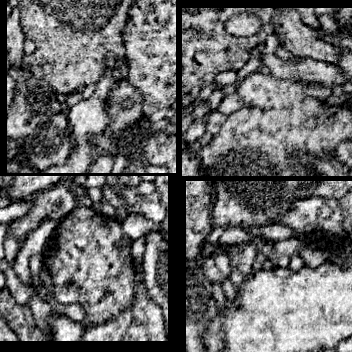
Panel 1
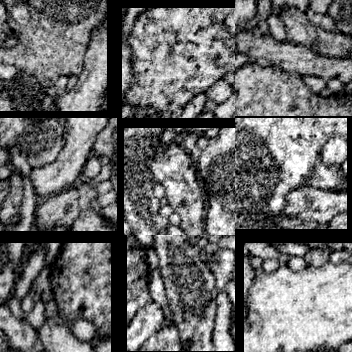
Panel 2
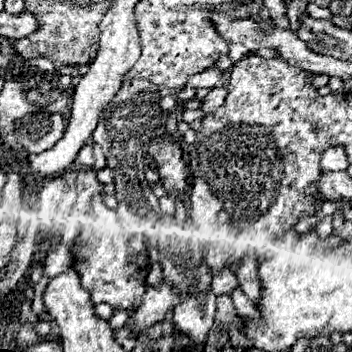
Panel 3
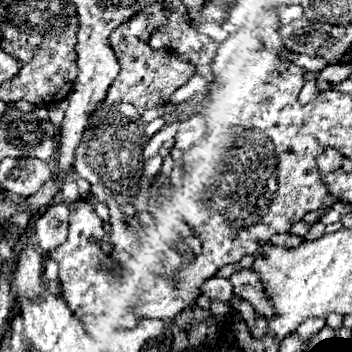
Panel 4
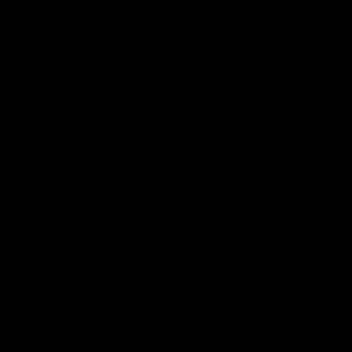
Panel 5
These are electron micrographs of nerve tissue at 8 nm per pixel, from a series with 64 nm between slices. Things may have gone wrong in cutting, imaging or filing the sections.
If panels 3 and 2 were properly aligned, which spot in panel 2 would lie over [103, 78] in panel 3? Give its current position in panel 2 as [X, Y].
[93, 85]

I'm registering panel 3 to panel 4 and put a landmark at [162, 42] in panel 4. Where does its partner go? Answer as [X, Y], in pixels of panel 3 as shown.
[192, 16]

